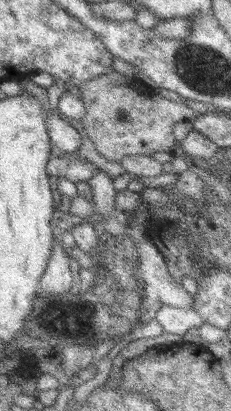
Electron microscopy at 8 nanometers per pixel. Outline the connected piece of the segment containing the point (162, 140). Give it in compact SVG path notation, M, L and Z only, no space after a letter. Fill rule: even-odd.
M114 70L79 85L77 89L81 93L80 99L85 107L85 114L80 120L81 126L99 156L103 156L107 162L119 163L124 156L135 154L149 156L153 152L172 151L173 145L177 143L171 132L173 124L190 122L197 116L197 112L191 110L185 103L178 104L167 100L135 77L123 76Z

